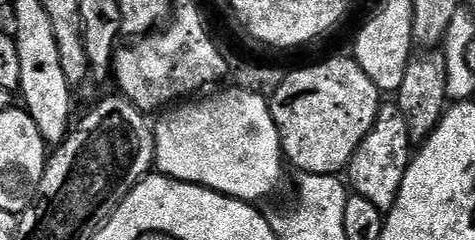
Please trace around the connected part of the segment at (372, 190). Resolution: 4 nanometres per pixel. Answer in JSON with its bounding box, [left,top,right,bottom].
[348,105,412,213]

